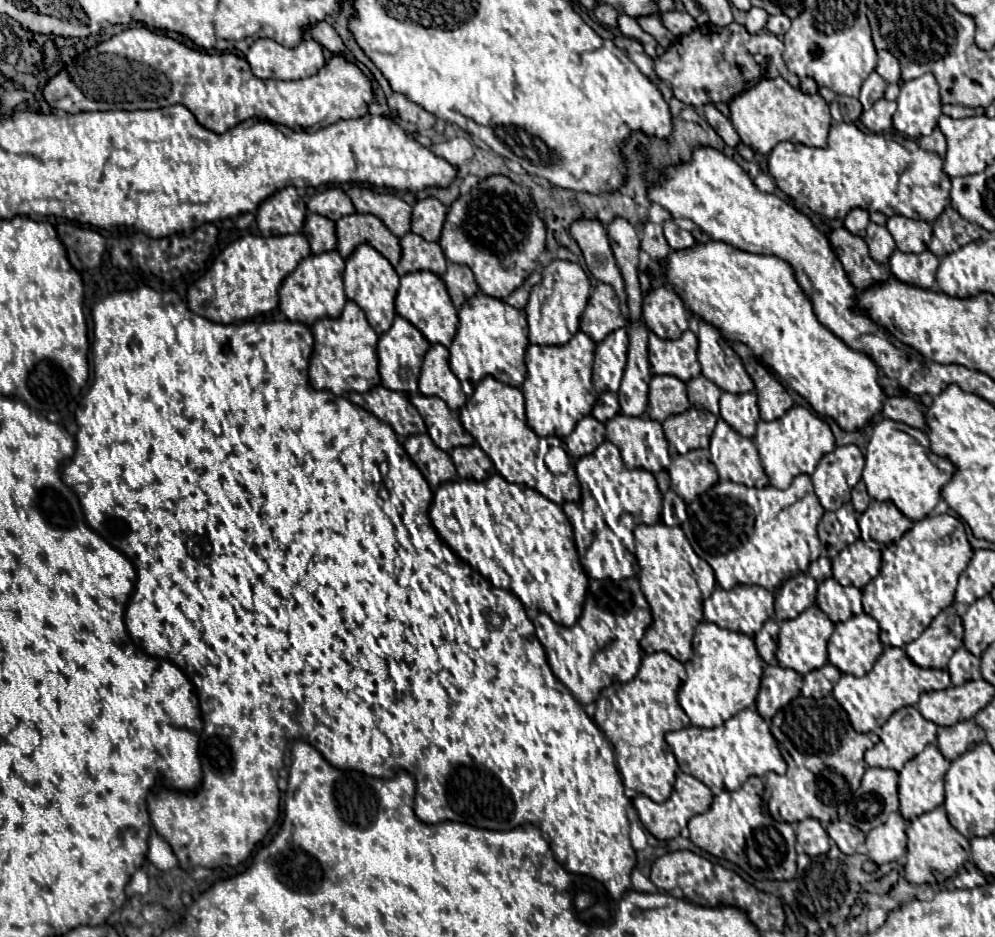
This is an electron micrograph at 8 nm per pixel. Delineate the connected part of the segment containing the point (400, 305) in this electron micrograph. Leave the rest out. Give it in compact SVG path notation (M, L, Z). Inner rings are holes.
M416 271L416 273L402 275L398 295L396 295L396 313L408 319L432 345L440 343L444 347L450 347L458 327L458 311L452 305L446 285L438 275L430 271Z

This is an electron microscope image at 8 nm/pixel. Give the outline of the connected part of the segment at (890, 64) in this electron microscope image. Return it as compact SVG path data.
M878 51L878 75L884 77L888 83L898 83L900 81L900 65L896 57L892 57L888 51Z

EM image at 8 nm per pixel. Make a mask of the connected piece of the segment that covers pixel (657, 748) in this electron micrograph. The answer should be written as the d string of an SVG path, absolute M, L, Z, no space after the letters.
M670 653L644 655L638 675L628 683L612 683L602 689L596 699L596 725L604 731L614 747L618 771L626 787L662 803L670 797L678 763L664 741L664 733L690 725L688 715L680 707L676 693L686 671Z

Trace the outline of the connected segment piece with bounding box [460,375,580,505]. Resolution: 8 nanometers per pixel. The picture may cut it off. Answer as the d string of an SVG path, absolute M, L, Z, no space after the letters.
M490 375L484 377L474 389L474 395L468 399L468 403L460 409L460 421L508 483L528 485L558 505L580 499L580 483L574 469L564 475L554 475L546 467L544 455L552 447L552 439L538 437L528 427L524 413L524 395L518 387L506 385Z

